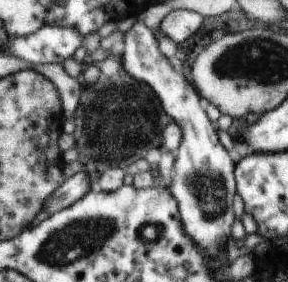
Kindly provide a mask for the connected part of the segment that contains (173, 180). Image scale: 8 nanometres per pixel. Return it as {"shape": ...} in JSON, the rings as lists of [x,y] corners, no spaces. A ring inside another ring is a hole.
{"shape":[[[135,22],[123,33],[122,42],[123,50],[117,60],[118,64],[131,79],[142,81],[152,89],[153,95],[157,95],[157,101],[163,105],[167,117],[181,129],[181,139],[174,153],[173,169],[167,188],[177,202],[182,229],[198,243],[203,253],[215,257],[221,249],[227,247],[225,241],[233,223],[233,161],[219,145],[219,141],[215,143],[217,135],[207,121],[203,109],[199,107],[199,99],[193,87],[183,79],[181,71],[173,71],[169,61],[157,49],[153,31],[149,31],[146,25]]]}

